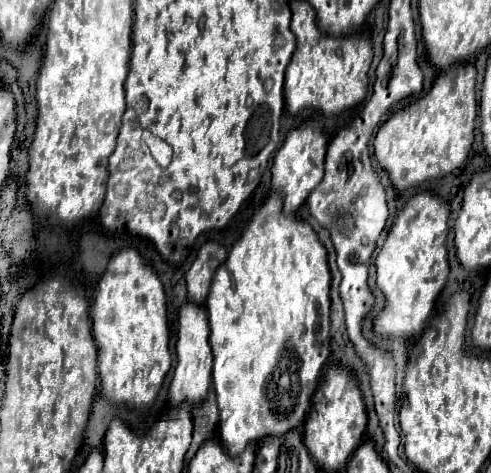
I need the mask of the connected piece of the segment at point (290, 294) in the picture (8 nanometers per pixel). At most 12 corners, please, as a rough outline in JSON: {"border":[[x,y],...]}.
{"border":[[272,192],[206,298],[230,456],[304,422],[330,270]]}

